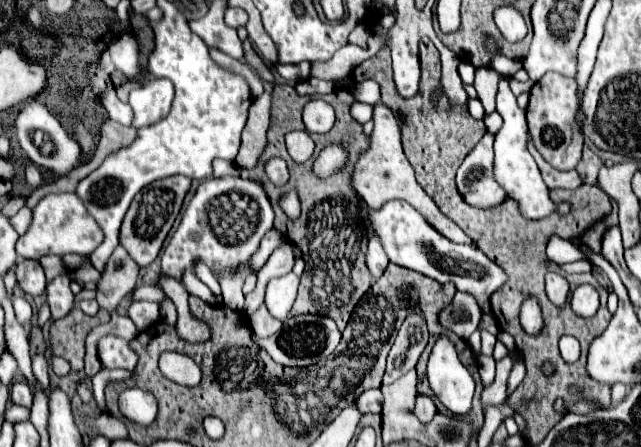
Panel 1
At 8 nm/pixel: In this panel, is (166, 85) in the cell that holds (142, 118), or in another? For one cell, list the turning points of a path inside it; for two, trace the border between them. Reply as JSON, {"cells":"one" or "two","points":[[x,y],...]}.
{"cells":"one","points":[[157,103]]}

